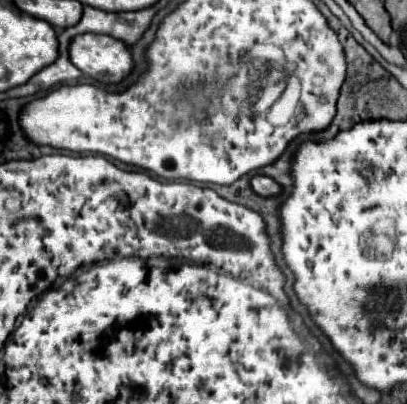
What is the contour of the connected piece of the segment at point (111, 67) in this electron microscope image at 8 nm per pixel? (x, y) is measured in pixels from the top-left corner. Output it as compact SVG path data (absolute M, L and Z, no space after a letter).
M82 33L72 37L68 45L70 61L90 77L96 77L100 83L118 83L130 69L132 59L126 45L110 35Z

